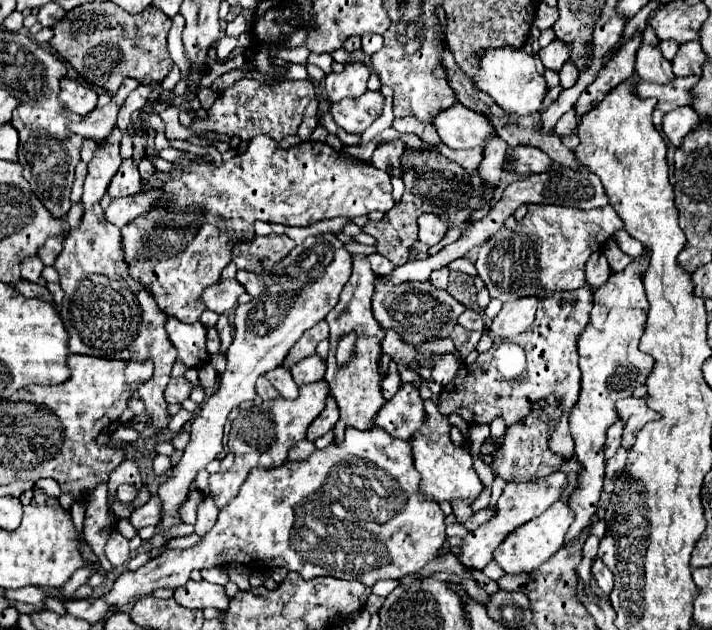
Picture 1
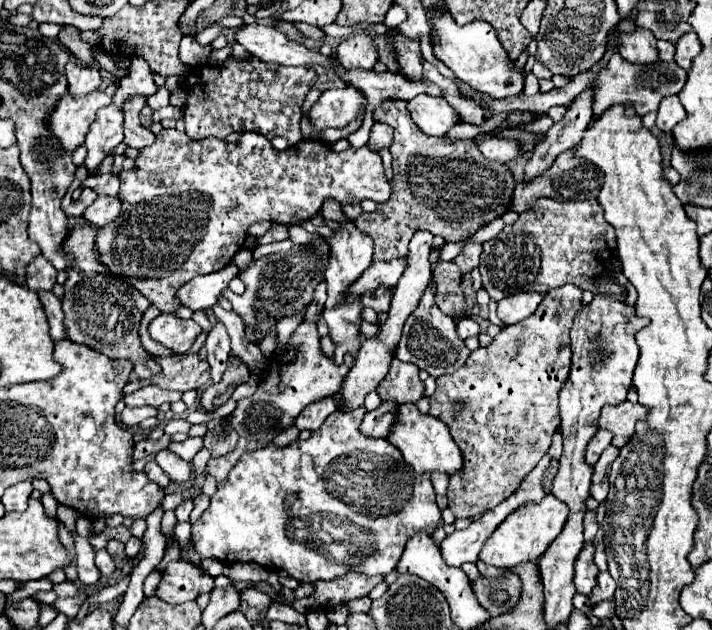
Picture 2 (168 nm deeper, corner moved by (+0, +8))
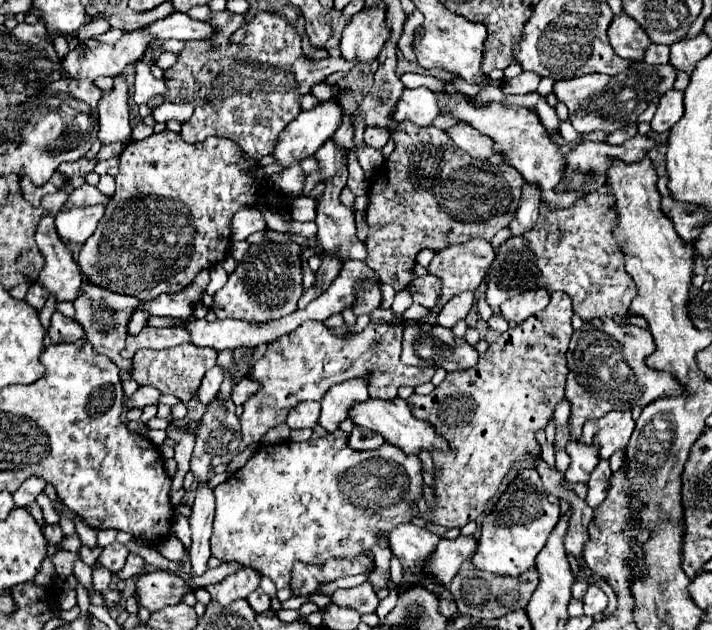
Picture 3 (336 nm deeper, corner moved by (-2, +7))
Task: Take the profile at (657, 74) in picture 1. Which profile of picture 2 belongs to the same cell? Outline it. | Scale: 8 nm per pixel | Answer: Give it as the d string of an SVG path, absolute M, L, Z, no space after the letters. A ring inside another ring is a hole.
M635 27L633 33L619 33L619 55L629 63L653 63L657 59L657 39L651 31Z

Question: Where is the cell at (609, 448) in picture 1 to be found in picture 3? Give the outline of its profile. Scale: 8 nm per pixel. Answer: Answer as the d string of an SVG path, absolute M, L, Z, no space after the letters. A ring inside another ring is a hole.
M569 442L565 448L567 448L567 454L571 456L571 466L569 466L565 478L569 482L587 484L593 468L599 464L597 448L593 448L591 444L577 444L577 442Z

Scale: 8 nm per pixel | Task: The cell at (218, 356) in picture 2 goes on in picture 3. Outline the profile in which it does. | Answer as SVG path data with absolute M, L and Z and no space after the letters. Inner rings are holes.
M213 366L205 374L205 378L203 378L201 386L199 386L199 392L197 392L199 394L199 400L205 402L205 404L209 404L217 396L221 382L223 382L223 368L221 366Z

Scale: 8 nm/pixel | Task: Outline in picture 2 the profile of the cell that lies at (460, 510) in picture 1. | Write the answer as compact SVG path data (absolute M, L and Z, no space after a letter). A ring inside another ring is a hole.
M575 285L551 289L549 293L545 293L543 303L533 315L519 321L517 325L503 327L493 337L493 343L489 347L479 347L471 353L461 369L437 379L437 391L429 399L429 415L443 419L443 423L449 427L451 437L463 453L463 467L461 471L451 473L447 487L449 509L457 519L477 517L507 499L549 449L551 437L561 425L559 391L571 367L569 329L573 325L575 313L581 309L581 295L583 291L579 291L579 287Z

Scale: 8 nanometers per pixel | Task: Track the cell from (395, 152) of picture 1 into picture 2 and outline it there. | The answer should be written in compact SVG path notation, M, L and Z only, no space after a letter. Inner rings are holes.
M375 123L371 127L371 133L369 133L369 141L367 141L367 147L371 151L379 151L383 147L389 147L391 145L391 139L393 139L393 131L389 125L383 125L383 123Z

